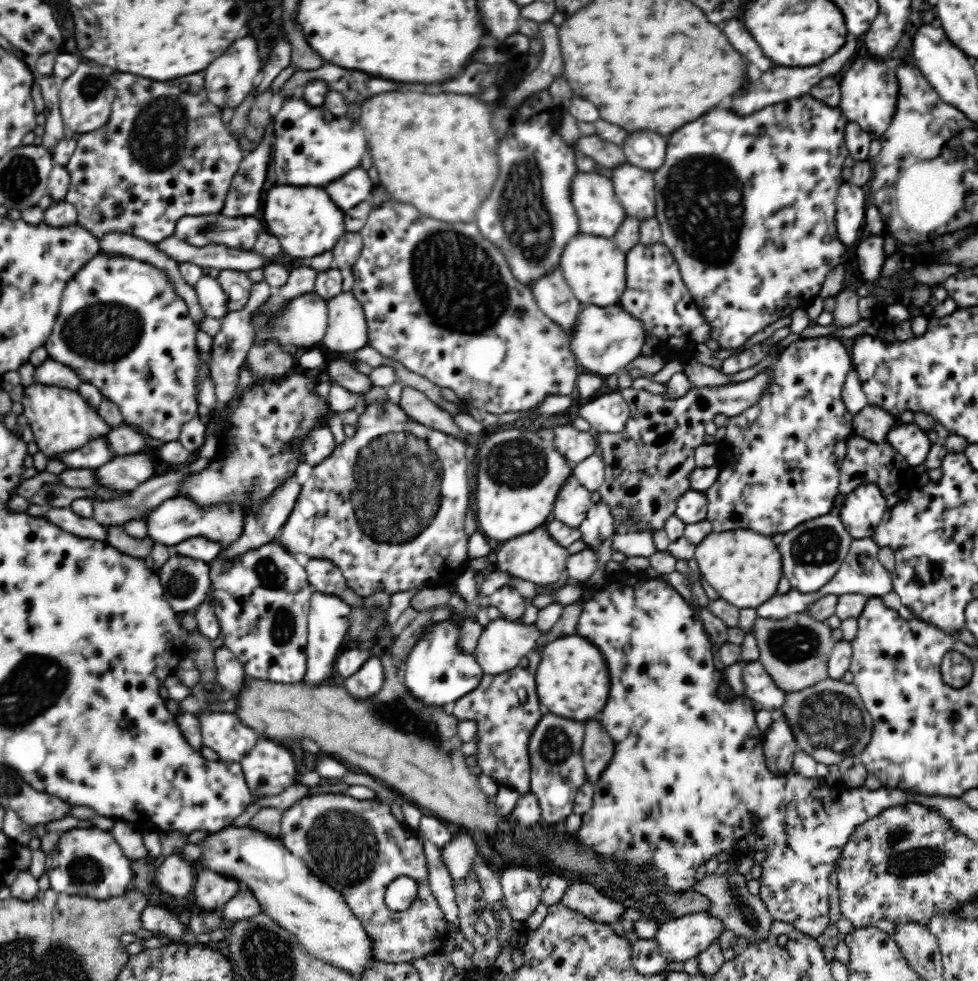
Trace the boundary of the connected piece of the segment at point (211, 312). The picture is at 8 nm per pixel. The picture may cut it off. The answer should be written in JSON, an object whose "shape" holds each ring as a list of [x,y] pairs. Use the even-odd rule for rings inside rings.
{"shape":[[[202,276],[195,286],[196,294],[200,306],[204,309],[206,317],[210,316],[220,320],[226,314],[230,314],[228,309],[228,297],[224,293],[224,288],[218,283],[217,278],[212,276]]]}

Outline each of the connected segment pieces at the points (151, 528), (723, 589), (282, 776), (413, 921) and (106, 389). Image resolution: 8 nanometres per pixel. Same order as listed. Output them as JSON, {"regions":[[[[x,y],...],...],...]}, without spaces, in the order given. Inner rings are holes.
{"regions":[[[[174,496],[161,502],[152,512],[147,521],[147,536],[156,543],[166,545],[168,548],[176,544],[185,542],[188,538],[204,537],[213,542],[218,542],[221,546],[228,548],[228,545],[238,542],[241,539],[245,525],[246,511],[239,502],[216,502],[208,506],[200,506],[187,496]]],[[[747,529],[736,531],[712,531],[695,548],[695,560],[708,584],[716,590],[720,599],[738,608],[756,608],[770,600],[782,578],[780,552],[772,544],[770,536],[762,536]]],[[[260,738],[254,749],[239,761],[242,773],[252,795],[252,800],[266,796],[280,795],[288,787],[297,785],[299,780],[298,760],[288,750],[275,740]]],[[[308,794],[298,799],[294,805],[283,812],[281,830],[278,838],[286,850],[306,861],[314,876],[323,884],[328,884],[340,892],[352,912],[362,921],[366,932],[373,942],[375,960],[386,963],[412,962],[417,958],[440,952],[445,948],[447,920],[438,906],[436,897],[428,883],[426,855],[420,840],[407,828],[400,826],[396,816],[386,803],[374,796],[359,800],[343,794]],[[396,878],[412,878],[420,887],[414,902],[401,912],[395,912],[385,903],[388,886]]],[[[100,250],[79,269],[77,274],[74,274],[74,277],[65,287],[56,322],[50,338],[45,344],[45,350],[48,358],[74,369],[82,383],[90,383],[96,386],[104,396],[104,399],[116,404],[125,424],[136,426],[156,440],[168,442],[170,440],[178,440],[182,426],[194,417],[199,417],[197,414],[199,403],[196,395],[196,392],[198,392],[197,386],[200,385],[199,370],[201,364],[196,343],[198,330],[200,329],[197,324],[189,316],[186,302],[177,294],[176,287],[173,286],[170,278],[162,269],[125,254],[112,254],[112,252],[106,253]]]]}

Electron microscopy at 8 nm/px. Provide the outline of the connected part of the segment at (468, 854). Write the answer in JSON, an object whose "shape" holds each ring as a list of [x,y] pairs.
{"shape":[[[460,833],[447,842],[441,849],[441,855],[454,879],[453,883],[466,879],[472,870],[472,862],[480,858],[475,838],[470,833]]]}

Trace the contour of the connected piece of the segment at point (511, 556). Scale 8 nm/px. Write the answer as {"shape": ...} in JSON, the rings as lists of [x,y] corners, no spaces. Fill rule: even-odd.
{"shape":[[[544,525],[535,531],[498,543],[496,560],[498,573],[506,573],[512,579],[528,581],[536,586],[550,586],[566,576],[567,560],[570,556],[567,548],[559,546],[546,531]]]}

